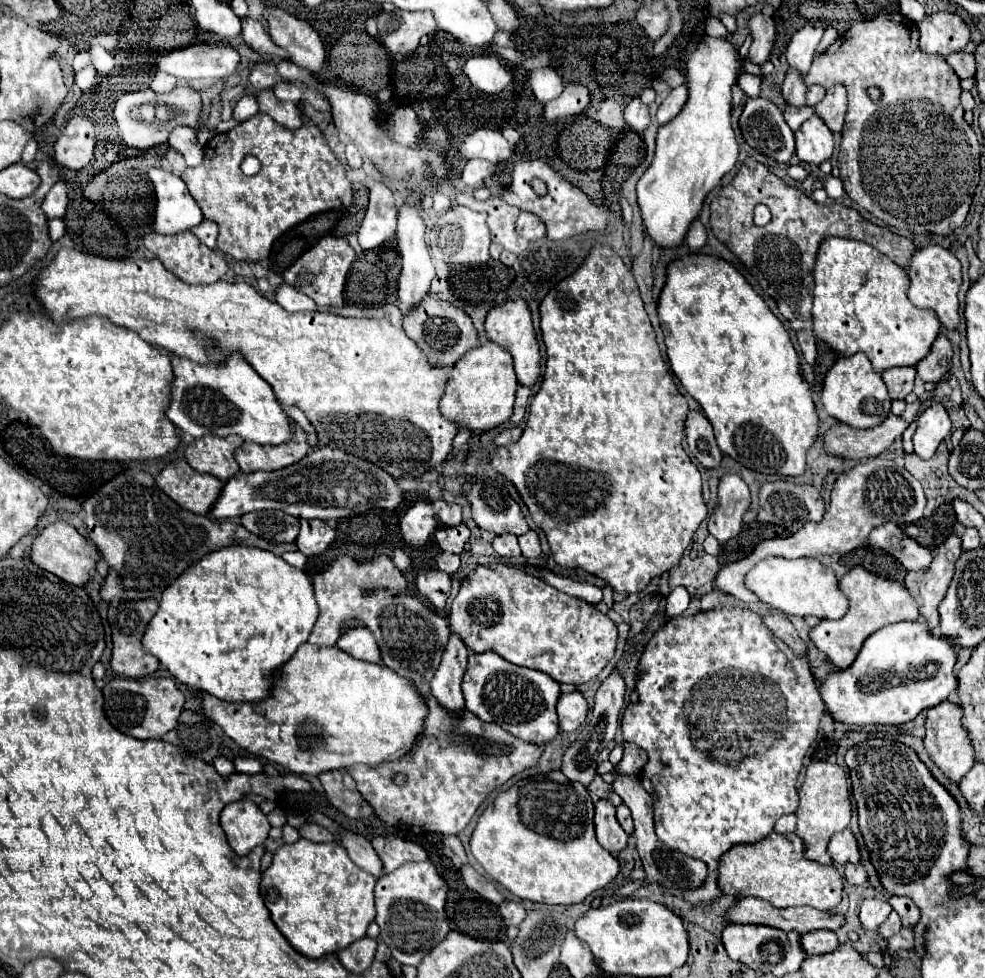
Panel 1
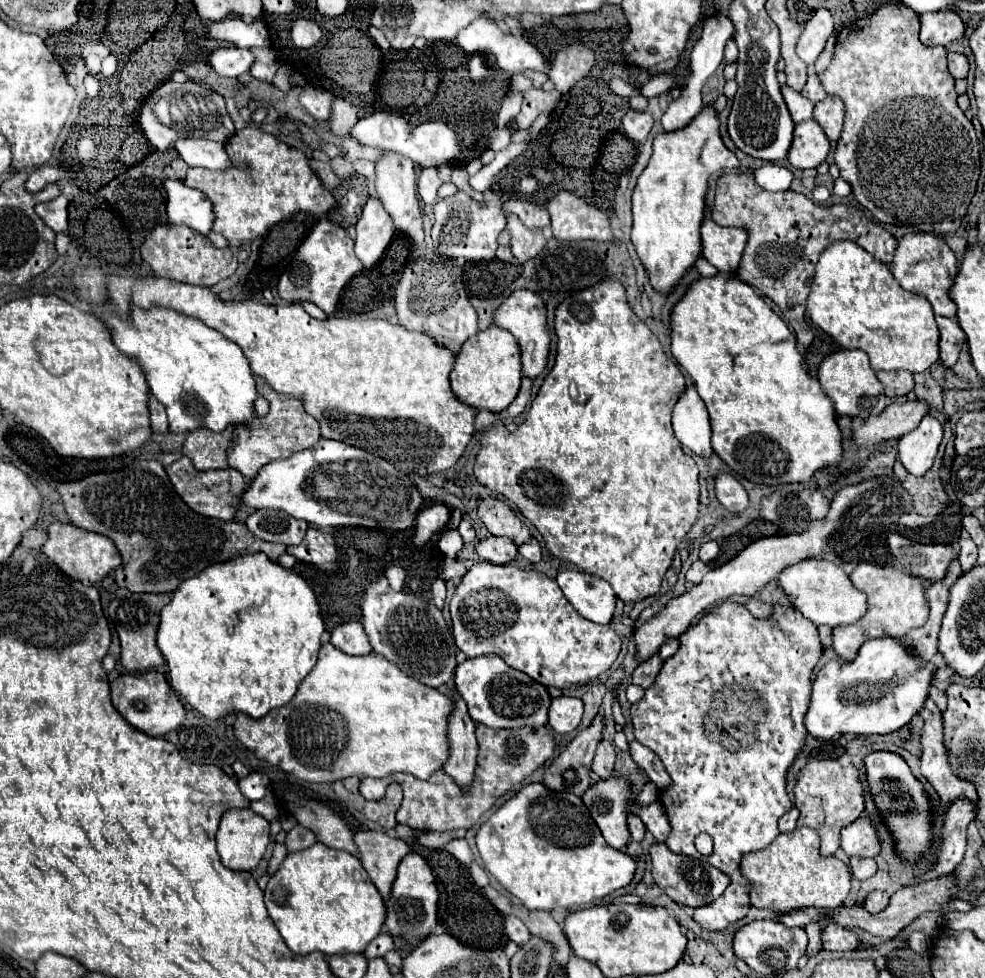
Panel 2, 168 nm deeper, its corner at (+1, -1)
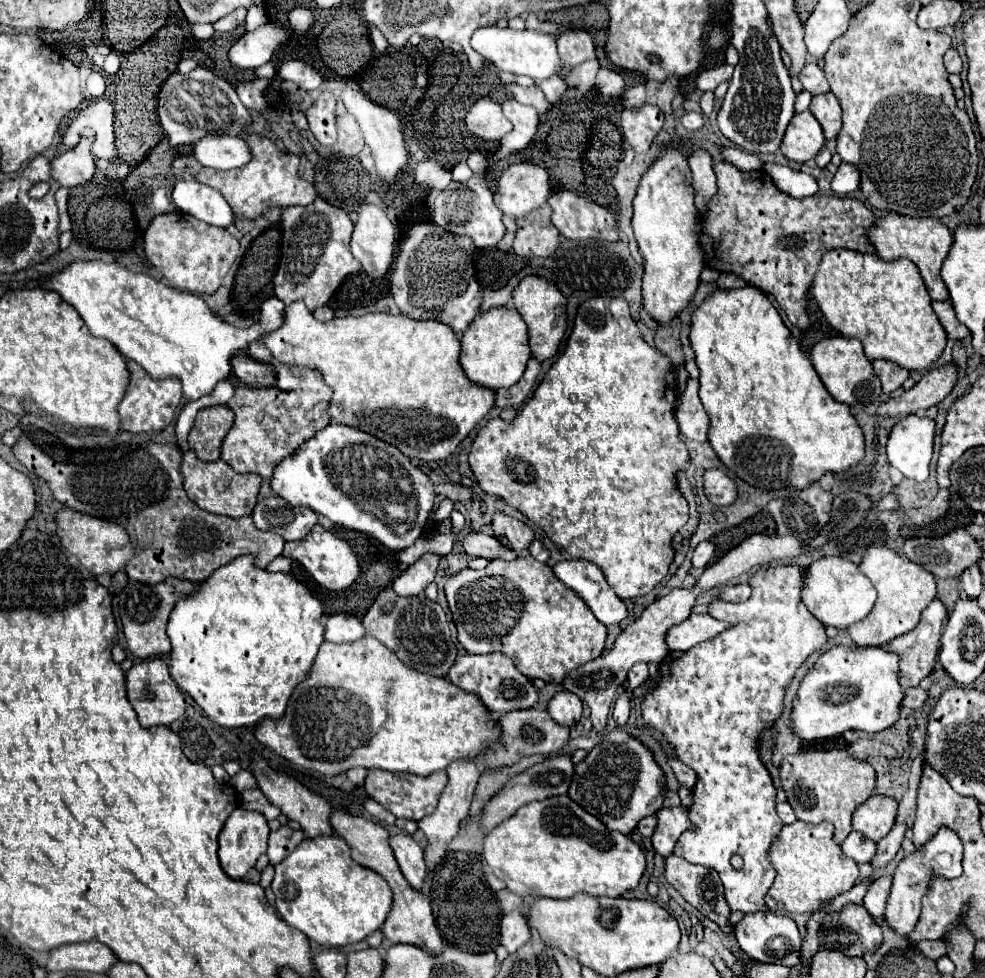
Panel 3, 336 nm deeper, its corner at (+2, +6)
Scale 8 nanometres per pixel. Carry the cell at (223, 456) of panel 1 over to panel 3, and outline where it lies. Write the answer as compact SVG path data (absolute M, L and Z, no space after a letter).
M221 406L201 408L189 434L189 448L203 460L215 462L221 458L221 442L233 426L233 412Z

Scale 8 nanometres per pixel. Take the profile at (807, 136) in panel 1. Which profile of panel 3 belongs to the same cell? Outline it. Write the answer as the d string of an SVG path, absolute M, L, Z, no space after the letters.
M801 112L793 116L781 142L781 152L785 154L787 160L807 162L817 156L823 144L825 136L817 118L811 112Z

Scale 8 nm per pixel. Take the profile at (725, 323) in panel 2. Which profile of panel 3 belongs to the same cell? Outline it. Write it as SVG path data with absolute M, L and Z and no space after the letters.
M743 286L743 288L733 288L733 290L715 290L713 294L709 294L691 314L691 332L689 332L689 342L691 348L695 352L695 362L699 366L699 398L705 406L705 412L711 418L711 426L709 426L709 442L713 446L713 450L717 452L717 456L721 458L721 462L733 470L739 478L743 478L745 482L759 486L759 488L807 488L811 482L819 480L825 472L843 472L849 466L855 466L863 454L865 454L865 442L863 442L863 432L859 428L859 424L855 422L855 418L849 412L847 404L839 404L829 392L827 388L823 388L823 382L819 380L819 374L815 372L811 360L803 354L798 341L791 336L791 332L787 330L787 326L783 324L777 308L771 304L771 300L765 296L765 292L761 292L755 286Z

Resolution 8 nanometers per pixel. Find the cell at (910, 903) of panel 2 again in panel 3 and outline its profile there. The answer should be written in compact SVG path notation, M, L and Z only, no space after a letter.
M943 940L919 942L918 950L921 951L929 959L936 961L939 957L946 955L947 950Z

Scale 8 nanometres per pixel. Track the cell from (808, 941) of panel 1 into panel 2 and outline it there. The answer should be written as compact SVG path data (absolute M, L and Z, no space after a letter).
M830 923L824 929L824 949L828 951L854 951L860 947L860 937L846 927Z

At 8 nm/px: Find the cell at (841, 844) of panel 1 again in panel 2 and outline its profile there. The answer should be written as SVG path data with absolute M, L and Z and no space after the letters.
M858 817L842 831L842 851L848 857L876 857L880 847L882 841L878 837L878 827L868 817Z

